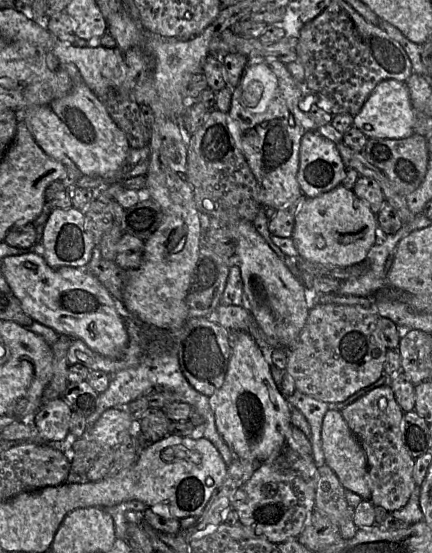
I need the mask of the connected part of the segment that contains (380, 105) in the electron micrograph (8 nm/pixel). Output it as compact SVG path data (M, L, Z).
M395 79L381 81L371 92L360 112L354 116L353 126L368 138L401 139L415 134L415 110L406 82Z

